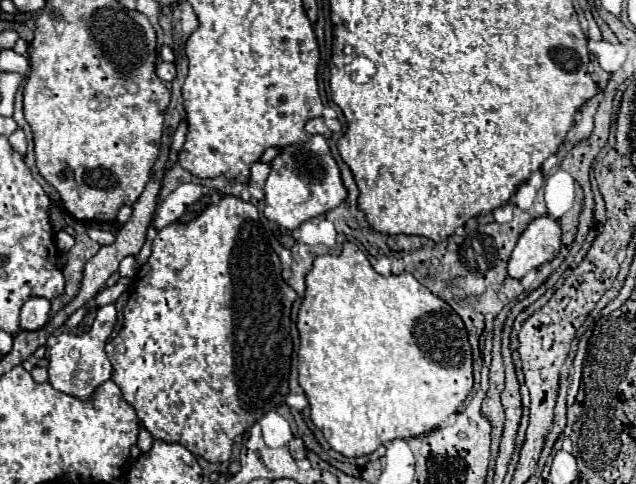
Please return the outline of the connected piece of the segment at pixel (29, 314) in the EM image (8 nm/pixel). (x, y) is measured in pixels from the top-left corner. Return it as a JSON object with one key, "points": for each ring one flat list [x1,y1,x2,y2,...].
{"points":[[42,296,28,298,20,312,20,328,38,330,48,322,48,318,50,318,50,300]]}

